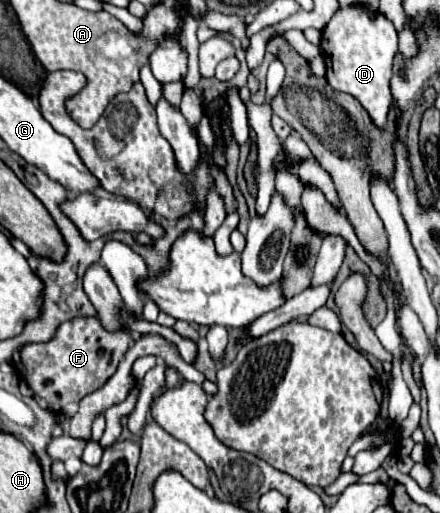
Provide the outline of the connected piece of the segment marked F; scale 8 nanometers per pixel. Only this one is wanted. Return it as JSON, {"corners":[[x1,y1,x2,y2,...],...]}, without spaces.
{"corners":[[97,315,73,317,73,321,61,323,53,341,23,345,21,353,17,353,17,371,33,395,43,399,49,409,75,415,79,401,99,389,117,371,131,343,131,331,125,325,119,331,107,331]]}

